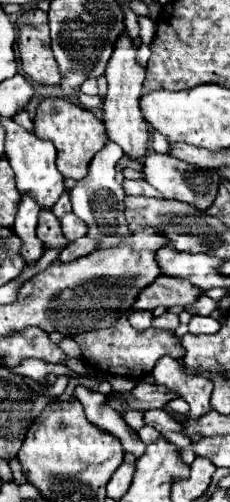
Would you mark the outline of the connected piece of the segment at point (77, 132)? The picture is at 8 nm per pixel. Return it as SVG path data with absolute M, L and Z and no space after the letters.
M44 99L38 105L36 119L34 119L34 135L40 139L50 139L58 149L58 171L64 177L80 181L88 173L88 165L94 155L104 147L108 135L104 133L104 123L92 111L86 111L68 99Z

